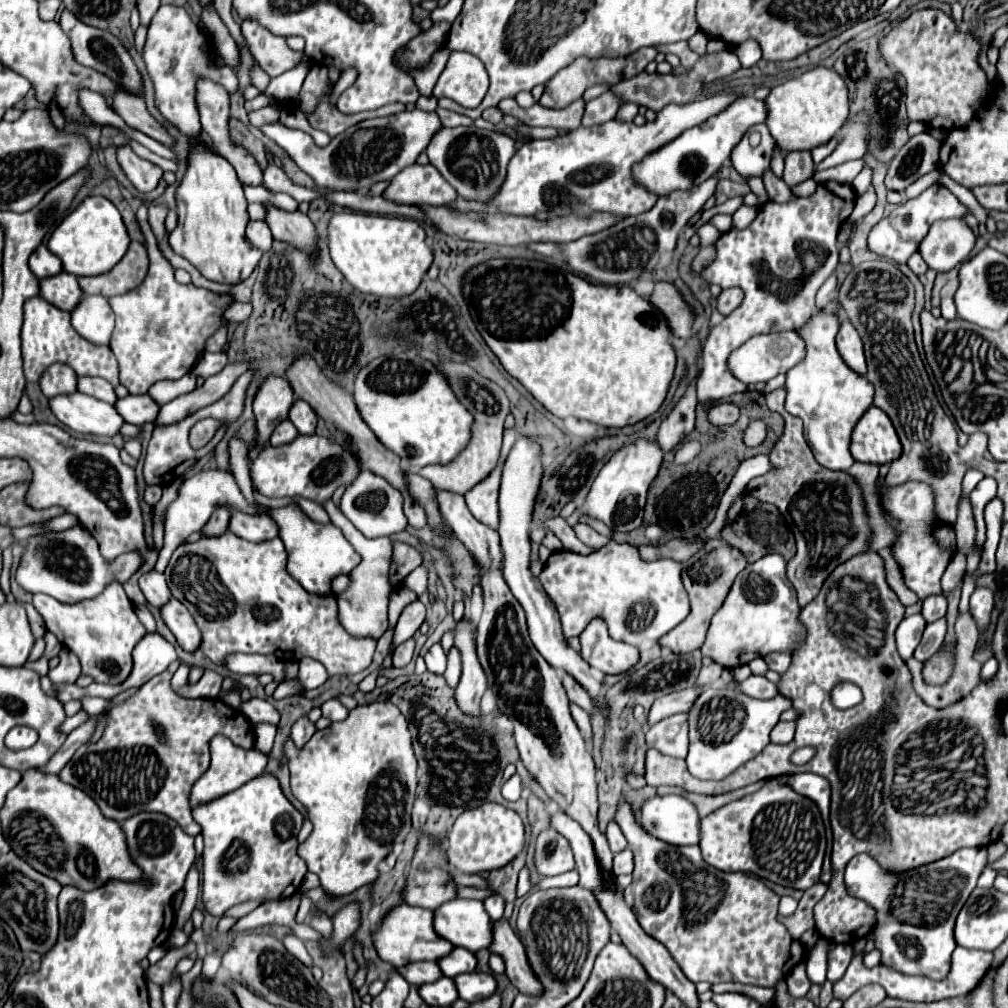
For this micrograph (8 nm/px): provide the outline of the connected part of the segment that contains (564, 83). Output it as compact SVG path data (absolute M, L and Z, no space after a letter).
M644 48L644 50L638 50L630 56L624 56L624 58L576 58L570 66L562 68L548 84L546 84L546 90L542 94L542 98L538 100L540 106L544 108L566 108L568 104L572 104L574 100L582 98L584 90L590 88L590 86L596 86L596 84L618 84L620 80L626 80L626 78L632 78L636 74L640 74L648 62L652 62L656 58L656 48Z

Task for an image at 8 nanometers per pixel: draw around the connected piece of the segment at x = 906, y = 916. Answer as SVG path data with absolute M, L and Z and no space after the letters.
M962 848L930 866L910 870L910 874L886 874L868 854L856 854L844 874L850 896L868 900L876 908L876 948L882 952L882 964L904 974L922 974L932 980L944 980L950 972L950 956L956 948L954 920L976 888L976 880L988 864L988 850Z

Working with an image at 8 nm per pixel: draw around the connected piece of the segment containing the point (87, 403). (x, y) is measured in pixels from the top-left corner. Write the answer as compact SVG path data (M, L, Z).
M82 392L74 396L58 396L50 400L50 408L56 418L78 434L92 436L116 436L124 424L122 416L108 402L90 398Z

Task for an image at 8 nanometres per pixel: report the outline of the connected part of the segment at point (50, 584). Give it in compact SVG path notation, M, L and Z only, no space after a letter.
M78 524L64 532L48 530L48 532L30 536L20 556L16 582L32 594L42 592L64 604L76 604L84 598L98 596L104 590L104 586L110 584L112 580L118 580L124 584L138 570L138 566L140 566L140 556L134 552L122 554L112 564L106 562L100 556L98 544L92 538L92 534Z

